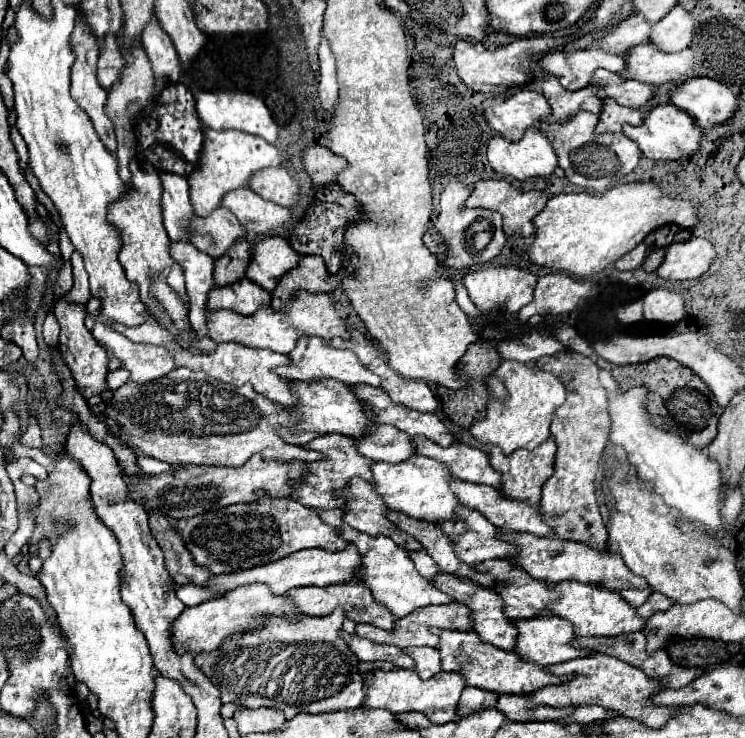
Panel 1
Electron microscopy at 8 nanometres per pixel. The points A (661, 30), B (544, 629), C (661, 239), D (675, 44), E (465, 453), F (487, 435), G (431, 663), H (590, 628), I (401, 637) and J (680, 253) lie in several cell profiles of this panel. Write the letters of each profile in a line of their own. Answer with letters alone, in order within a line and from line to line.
A D
B
C
E
F
G
H
I
J

